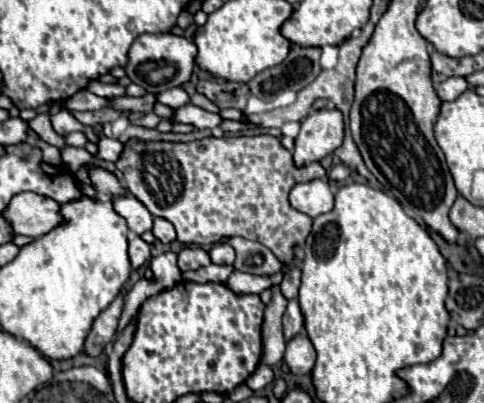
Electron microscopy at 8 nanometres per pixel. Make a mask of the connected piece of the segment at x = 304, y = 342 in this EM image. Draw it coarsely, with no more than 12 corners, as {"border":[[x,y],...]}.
{"border":[[304,331],[286,341],[284,361],[294,375],[312,371],[316,351]]}

